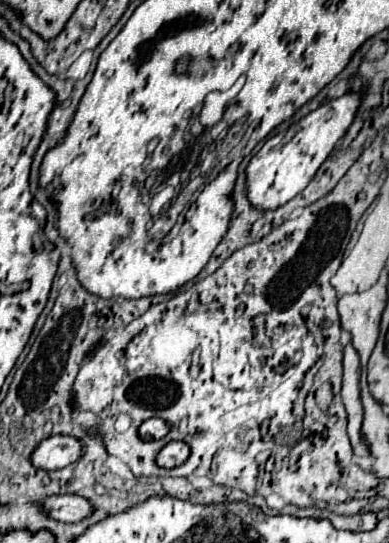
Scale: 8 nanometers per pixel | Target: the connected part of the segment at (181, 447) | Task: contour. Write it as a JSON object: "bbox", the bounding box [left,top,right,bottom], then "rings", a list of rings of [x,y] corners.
{"bbox":[156,441,190,469],"rings":[[[170,441],[158,451],[156,465],[166,467],[166,469],[178,467],[188,459],[188,455],[190,455],[190,447],[184,441]]]}

